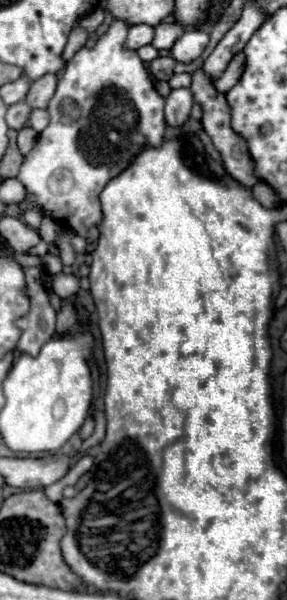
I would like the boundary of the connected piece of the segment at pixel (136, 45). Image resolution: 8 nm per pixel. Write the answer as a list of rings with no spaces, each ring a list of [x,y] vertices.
[[[132,25],[126,37],[126,49],[140,49],[142,45],[148,45],[154,37],[154,27],[150,25]]]

